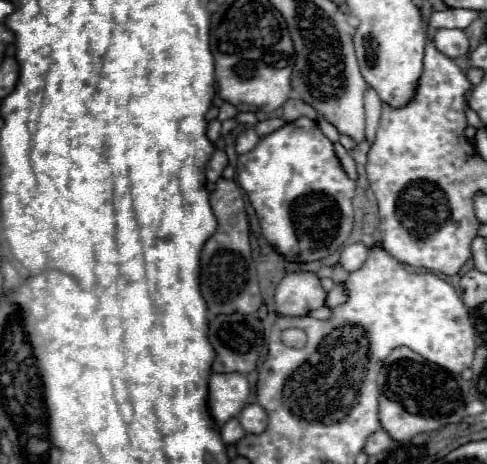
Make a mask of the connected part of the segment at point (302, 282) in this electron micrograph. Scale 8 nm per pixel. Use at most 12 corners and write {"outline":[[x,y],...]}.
{"outline":[[288,272],[276,286],[280,316],[306,316],[326,304],[314,272]]}

